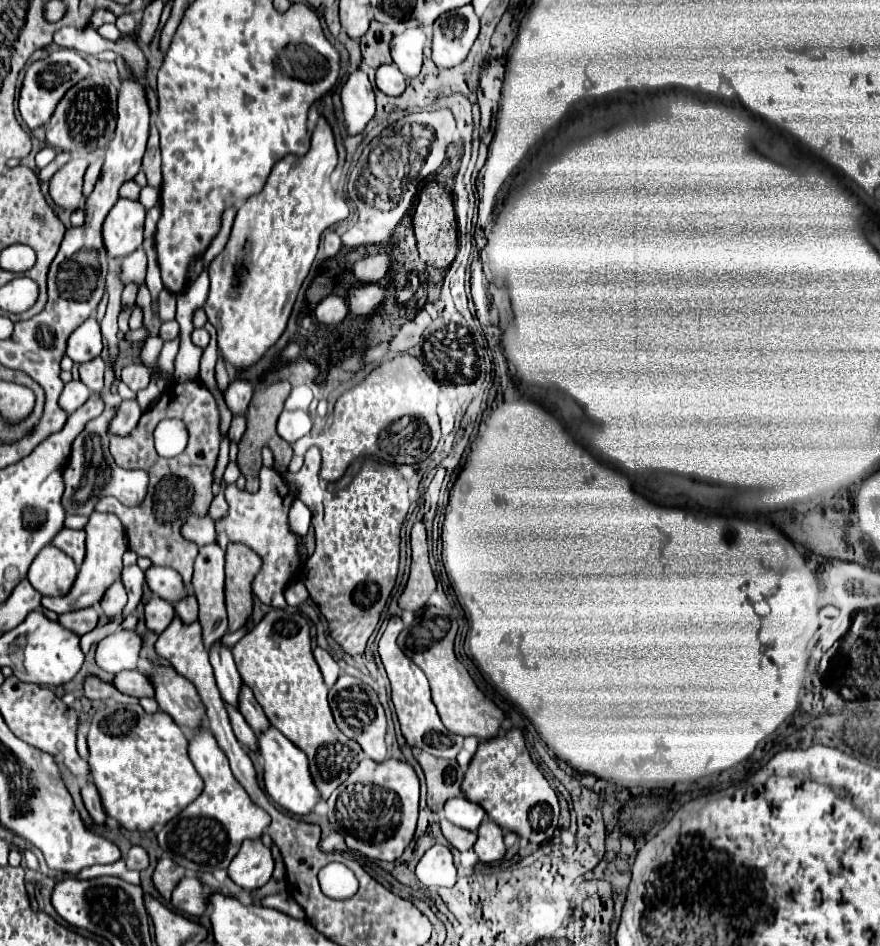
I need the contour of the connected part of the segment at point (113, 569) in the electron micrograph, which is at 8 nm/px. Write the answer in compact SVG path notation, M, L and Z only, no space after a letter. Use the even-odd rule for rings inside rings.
M93 513L89 523L85 525L85 533L87 533L87 557L77 573L73 587L63 597L43 597L41 601L43 607L55 611L57 615L65 611L97 607L99 599L103 599L109 585L121 577L121 571L123 571L121 557L127 551L127 539L125 539L123 525L119 525L119 519L115 519L115 515L109 515L109 513Z

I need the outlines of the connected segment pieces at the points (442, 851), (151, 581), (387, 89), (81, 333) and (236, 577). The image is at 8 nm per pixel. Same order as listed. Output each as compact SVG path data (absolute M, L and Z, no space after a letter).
M433 845L427 849L427 853L417 863L415 875L429 889L453 887L457 881L457 869L453 865L451 849L445 845Z
M149 567L149 571L145 571L145 581L155 595L169 603L171 599L185 599L191 595L191 589L183 583L181 575L169 567Z
M379 65L379 69L375 71L375 79L377 79L377 87L385 95L397 97L405 91L405 77L395 65Z
M91 315L83 325L77 327L77 331L67 341L67 355L75 363L91 361L95 355L99 355L103 349L101 343L101 329L97 319Z
M231 543L225 559L225 603L229 613L229 633L235 633L253 615L251 583L261 569L261 557L245 545Z

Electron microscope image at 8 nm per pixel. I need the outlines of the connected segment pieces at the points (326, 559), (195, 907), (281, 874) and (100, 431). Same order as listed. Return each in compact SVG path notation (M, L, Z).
M311 447L305 453L301 471L285 475L291 491L313 513L311 525L315 529L317 549L307 559L303 583L325 615L331 637L345 653L357 655L365 651L367 639L375 631L397 579L400 531L409 509L407 481L393 465L367 459L345 489L327 491L319 481L321 463L323 455L319 455L317 447Z
M183 877L183 881L175 887L171 903L175 909L191 915L191 917L201 917L203 911L207 909L207 895L213 889L201 885L195 877Z
M273 844L271 847L272 855L275 861L275 867L273 871L273 877L276 879L284 879L285 878L285 866L282 859L282 856L279 852L279 849Z
M105 407L105 411L91 419L87 427L79 433L71 447L71 465L65 471L65 495L63 505L69 515L91 515L95 503L101 497L115 497L127 507L137 507L147 497L149 475L143 469L123 469L109 453L109 423L117 415L117 407Z

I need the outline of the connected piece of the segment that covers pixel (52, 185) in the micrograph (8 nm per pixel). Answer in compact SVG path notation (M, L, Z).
M75 157L53 175L53 179L49 181L49 195L57 207L67 209L71 213L81 209L85 201L83 175L87 165L89 165L87 159Z

